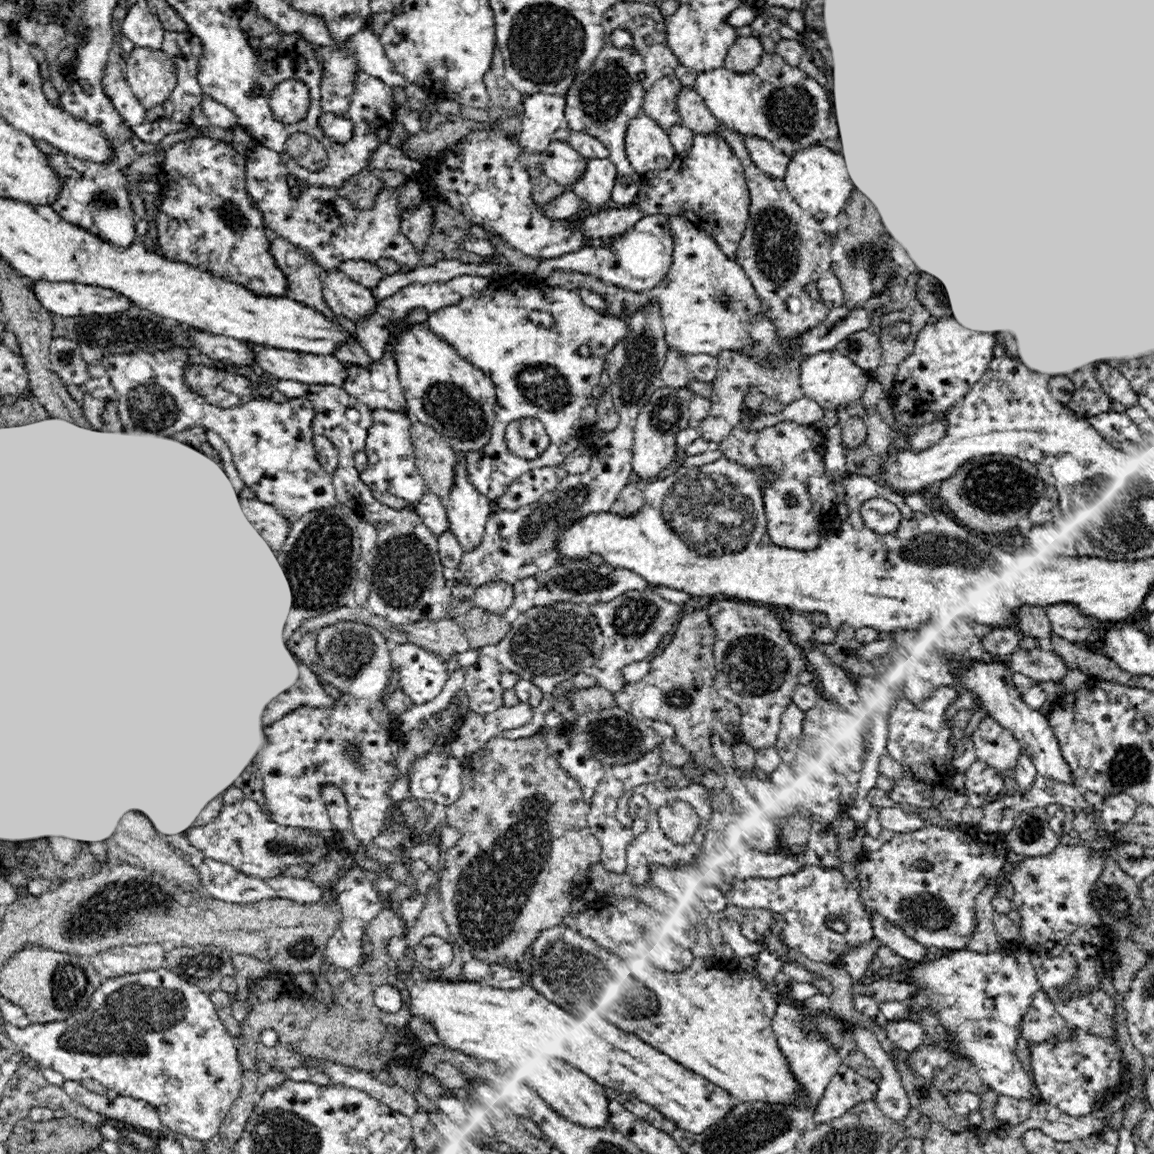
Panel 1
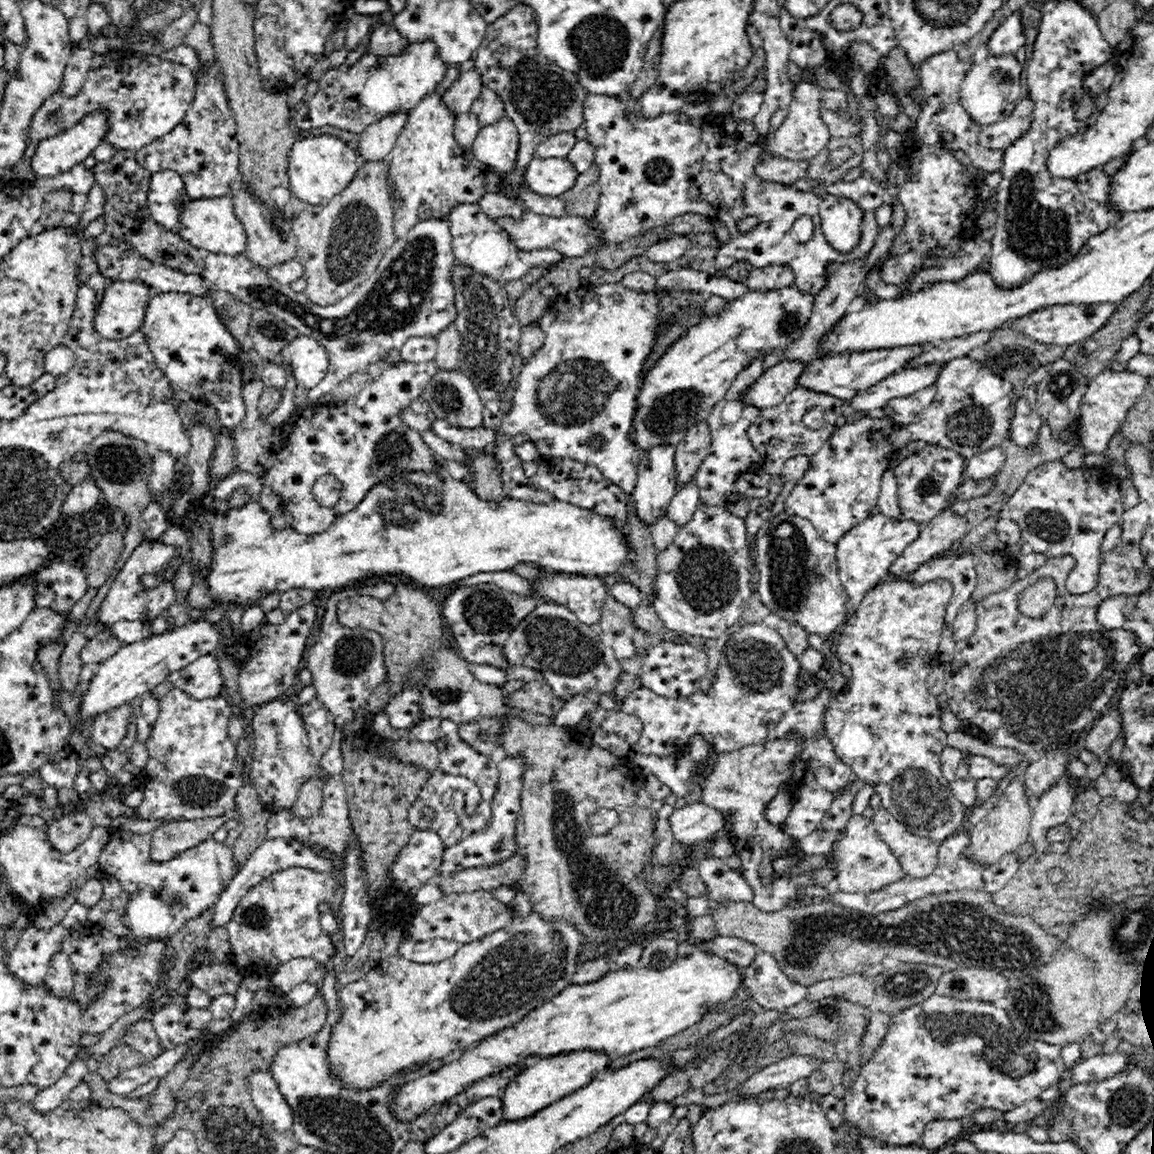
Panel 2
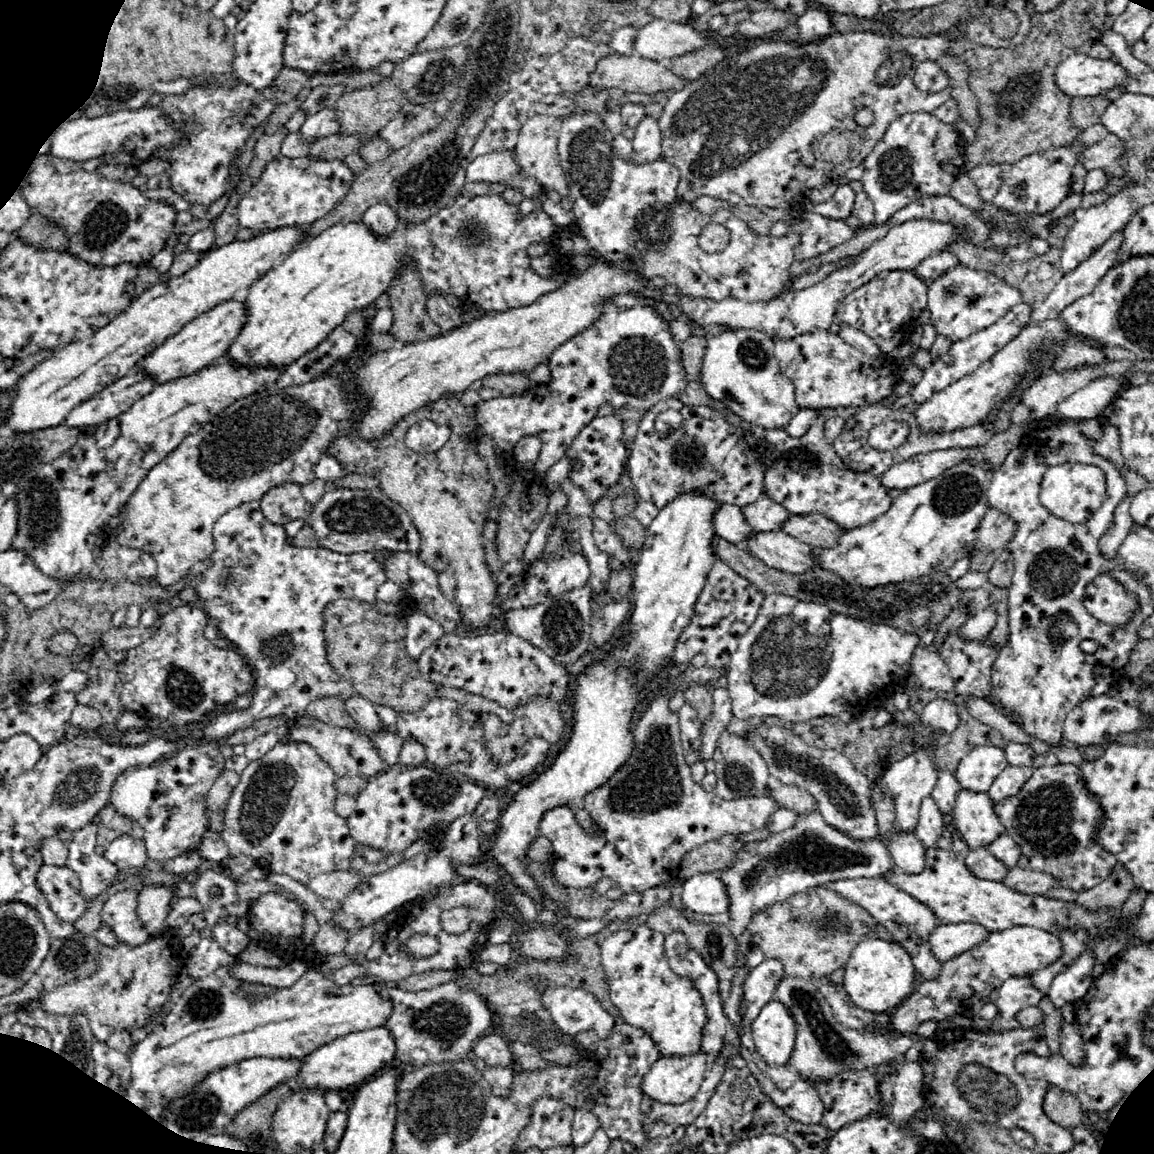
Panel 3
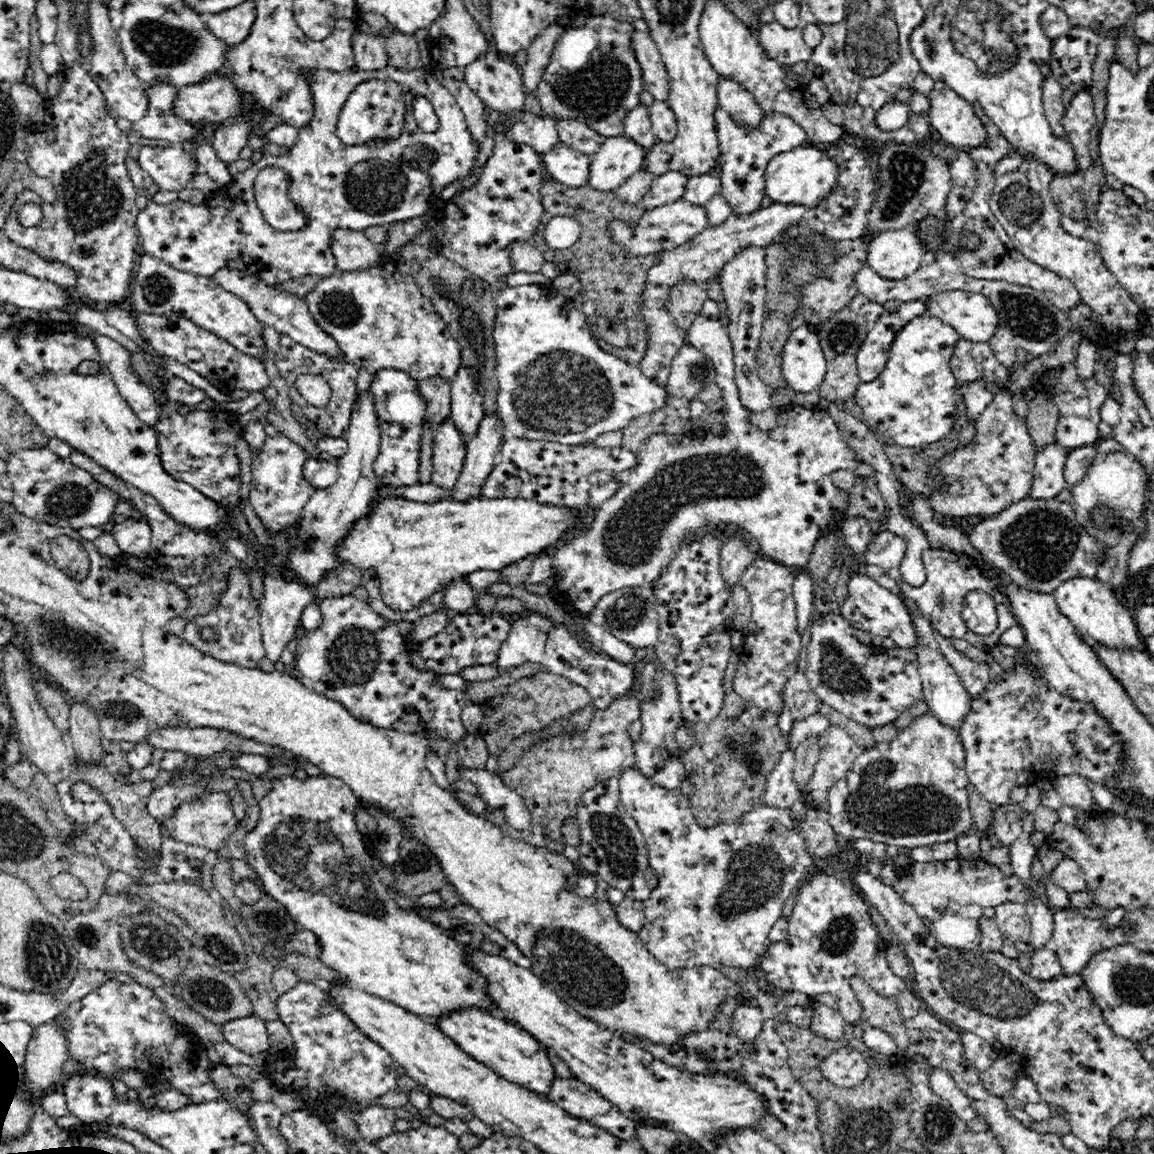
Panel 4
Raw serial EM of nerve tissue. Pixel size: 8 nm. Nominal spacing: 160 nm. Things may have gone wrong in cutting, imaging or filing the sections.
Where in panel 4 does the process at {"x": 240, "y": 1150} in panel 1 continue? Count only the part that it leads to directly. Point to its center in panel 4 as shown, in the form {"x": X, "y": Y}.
{"x": 376, "y": 1123}

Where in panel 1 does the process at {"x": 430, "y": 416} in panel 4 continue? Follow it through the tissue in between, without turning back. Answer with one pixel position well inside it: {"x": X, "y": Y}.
{"x": 436, "y": 461}

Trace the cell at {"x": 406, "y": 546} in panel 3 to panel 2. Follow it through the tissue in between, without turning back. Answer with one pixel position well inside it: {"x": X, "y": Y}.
{"x": 486, "y": 849}

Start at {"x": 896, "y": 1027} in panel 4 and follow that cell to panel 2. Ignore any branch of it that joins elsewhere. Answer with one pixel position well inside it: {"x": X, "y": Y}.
{"x": 218, "y": 979}

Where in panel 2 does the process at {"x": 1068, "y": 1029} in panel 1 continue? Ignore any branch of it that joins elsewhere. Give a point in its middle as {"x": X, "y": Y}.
{"x": 58, "y": 980}

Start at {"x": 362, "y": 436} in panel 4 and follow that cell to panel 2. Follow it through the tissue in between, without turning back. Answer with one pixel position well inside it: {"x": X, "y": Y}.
{"x": 797, "y": 579}

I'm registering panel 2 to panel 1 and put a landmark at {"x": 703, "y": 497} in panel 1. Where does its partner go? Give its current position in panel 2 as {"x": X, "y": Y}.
{"x": 416, "y": 489}

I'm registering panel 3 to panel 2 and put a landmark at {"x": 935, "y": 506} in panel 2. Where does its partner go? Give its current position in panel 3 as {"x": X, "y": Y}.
{"x": 861, "y": 281}

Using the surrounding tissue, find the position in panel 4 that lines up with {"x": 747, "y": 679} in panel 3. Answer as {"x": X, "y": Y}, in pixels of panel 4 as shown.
{"x": 597, "y": 421}

